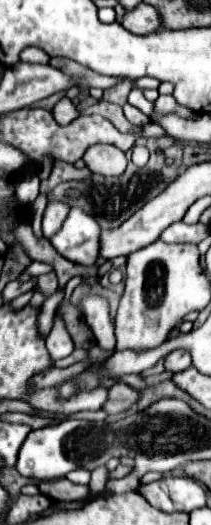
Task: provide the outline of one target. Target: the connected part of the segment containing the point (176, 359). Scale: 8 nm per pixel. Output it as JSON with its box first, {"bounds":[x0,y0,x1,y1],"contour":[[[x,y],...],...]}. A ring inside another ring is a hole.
{"bounds":[164,350,192,374],"contour":[[[176,350],[176,352],[168,354],[166,360],[164,360],[166,370],[170,370],[170,372],[174,372],[174,374],[186,370],[190,364],[192,364],[192,362],[190,362],[190,354],[188,354],[186,350]]]}

